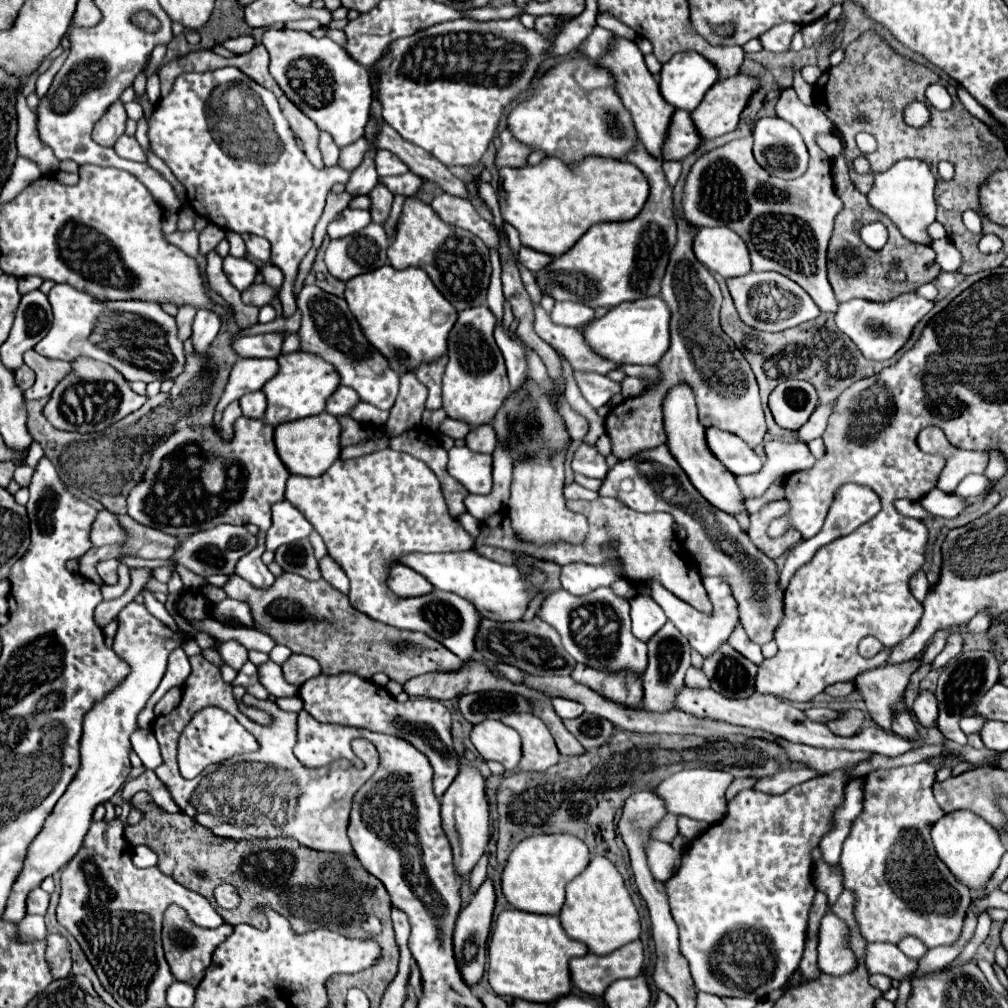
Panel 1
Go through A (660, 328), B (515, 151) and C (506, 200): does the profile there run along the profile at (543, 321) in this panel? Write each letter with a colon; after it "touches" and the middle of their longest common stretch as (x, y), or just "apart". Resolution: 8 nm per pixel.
A: touches (594, 351)
B: apart
C: apart

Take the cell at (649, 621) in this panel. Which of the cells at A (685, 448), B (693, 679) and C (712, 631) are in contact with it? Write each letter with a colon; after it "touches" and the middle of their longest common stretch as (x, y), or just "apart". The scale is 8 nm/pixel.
A: apart
B: apart
C: touches (660, 606)

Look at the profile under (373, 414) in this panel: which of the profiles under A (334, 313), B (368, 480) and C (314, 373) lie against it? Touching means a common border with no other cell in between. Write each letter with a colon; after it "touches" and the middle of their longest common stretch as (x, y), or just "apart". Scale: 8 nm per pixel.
A: touches (374, 405)
B: apart
C: apart

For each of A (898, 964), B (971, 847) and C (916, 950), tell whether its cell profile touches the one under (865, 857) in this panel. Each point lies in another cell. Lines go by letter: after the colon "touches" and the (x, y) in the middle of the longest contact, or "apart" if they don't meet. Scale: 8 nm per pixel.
A: touches (883, 941)
B: touches (941, 859)
C: touches (916, 938)

